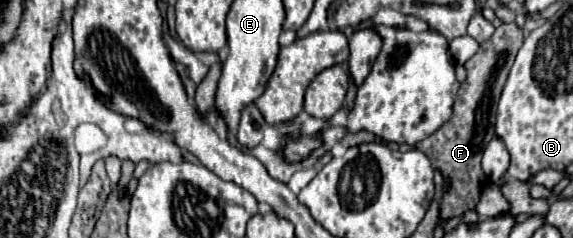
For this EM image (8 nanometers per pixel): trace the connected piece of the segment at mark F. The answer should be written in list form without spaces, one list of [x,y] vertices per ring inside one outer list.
[[[503,23],[495,29],[493,37],[485,43],[481,43],[479,51],[465,63],[467,79],[461,83],[457,101],[453,105],[453,117],[441,125],[433,135],[419,141],[415,149],[423,151],[433,169],[441,169],[445,177],[451,179],[451,187],[443,193],[441,203],[441,219],[451,219],[457,215],[463,215],[467,209],[475,209],[481,187],[485,185],[485,173],[481,169],[481,153],[487,147],[487,143],[495,137],[495,111],[501,97],[501,89],[507,81],[509,69],[513,65],[517,49],[523,45],[523,31],[517,27],[517,23]]]

